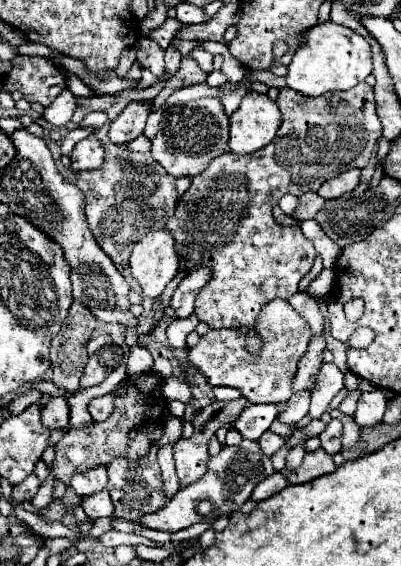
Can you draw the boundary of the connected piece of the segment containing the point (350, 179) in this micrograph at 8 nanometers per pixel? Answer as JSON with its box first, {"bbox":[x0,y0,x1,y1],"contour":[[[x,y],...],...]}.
{"bbox":[320,169,360,199],"contour":[[[352,169],[352,171],[346,171],[346,173],[340,173],[338,177],[326,181],[322,187],[320,187],[320,195],[324,199],[336,199],[336,197],[342,197],[344,193],[350,193],[356,189],[360,181],[360,169]]]}

